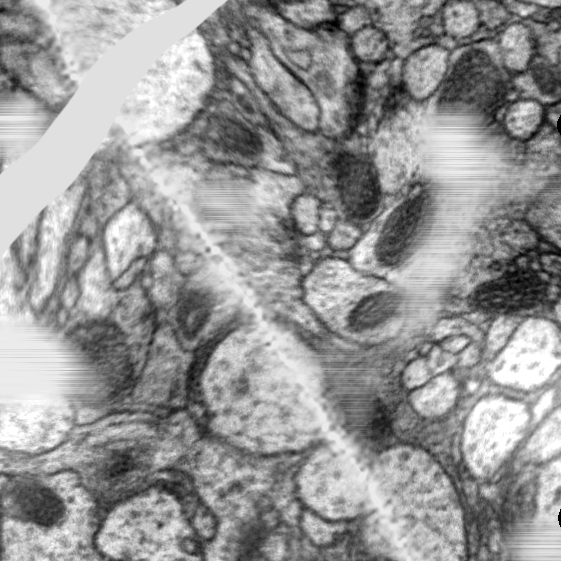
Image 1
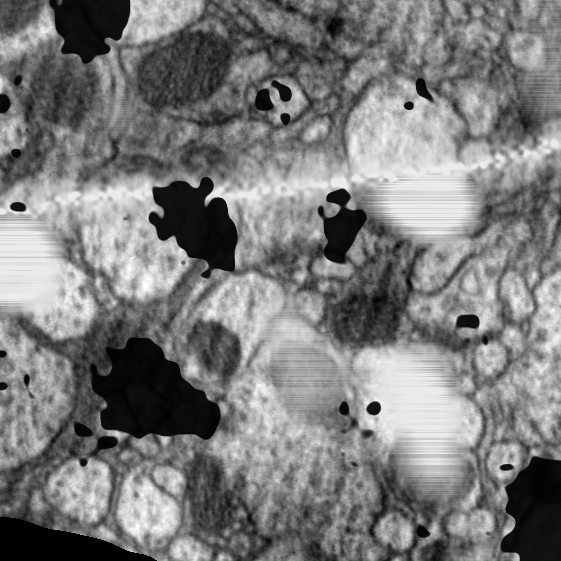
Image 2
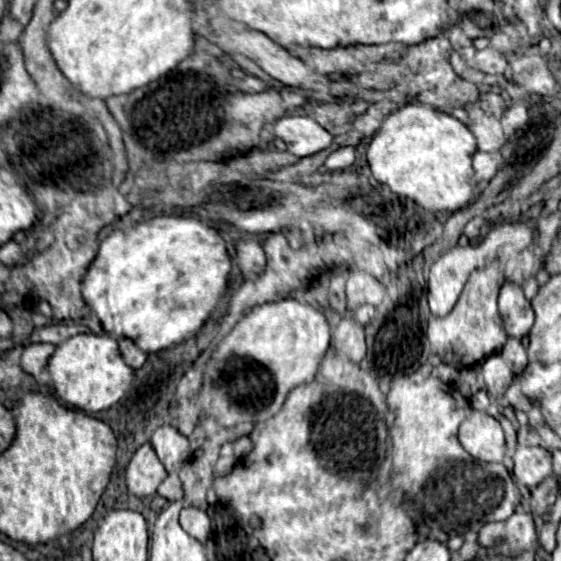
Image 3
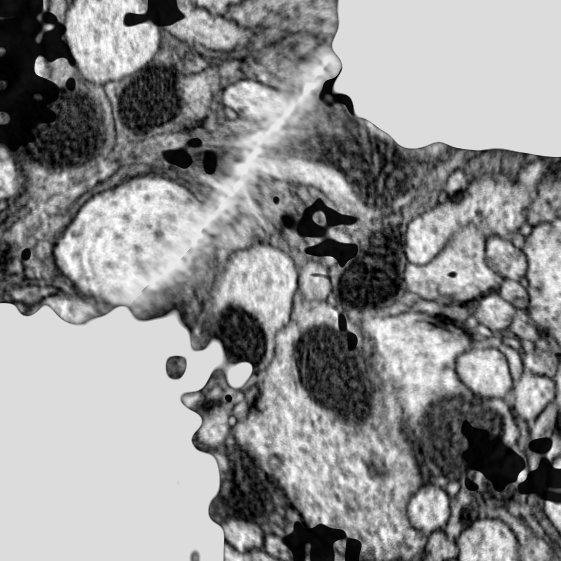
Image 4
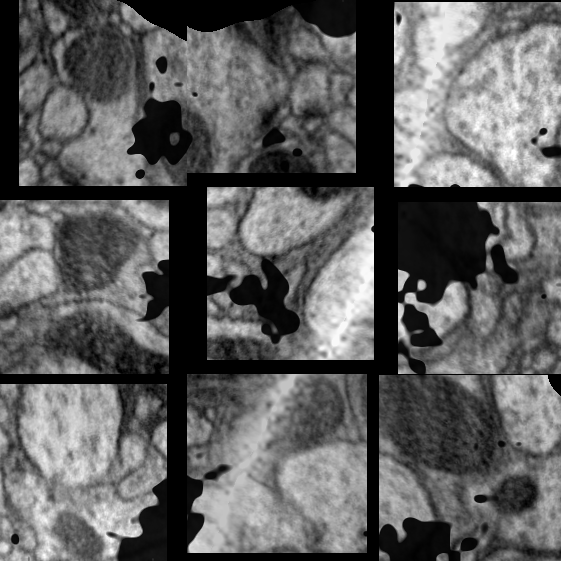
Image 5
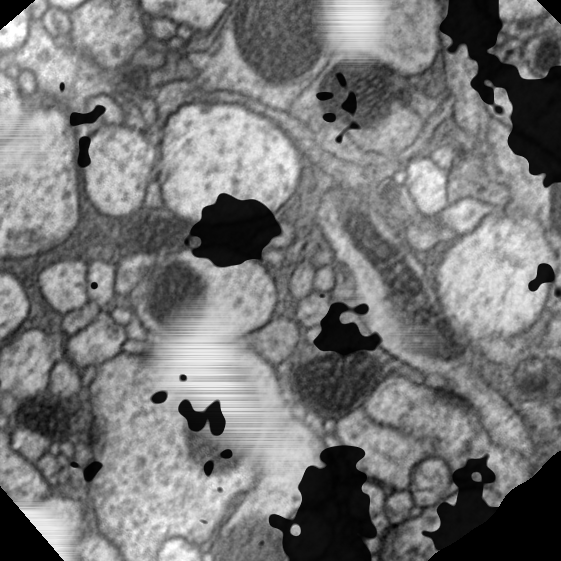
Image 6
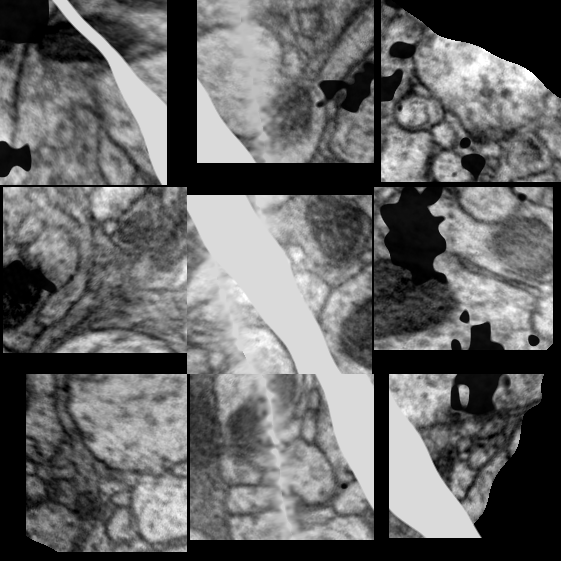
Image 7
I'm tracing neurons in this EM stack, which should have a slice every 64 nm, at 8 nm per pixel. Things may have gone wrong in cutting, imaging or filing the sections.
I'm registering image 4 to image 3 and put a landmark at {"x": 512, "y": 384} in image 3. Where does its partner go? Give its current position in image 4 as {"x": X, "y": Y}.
{"x": 517, "y": 317}

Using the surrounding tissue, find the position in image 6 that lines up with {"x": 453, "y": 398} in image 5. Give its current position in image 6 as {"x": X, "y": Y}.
{"x": 251, "y": 35}

